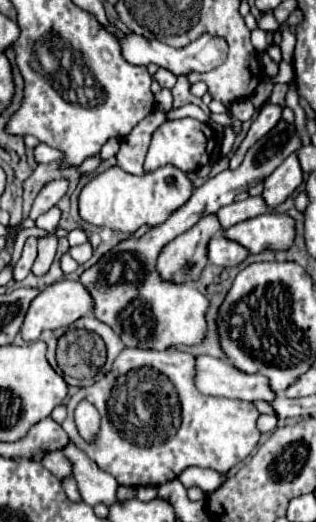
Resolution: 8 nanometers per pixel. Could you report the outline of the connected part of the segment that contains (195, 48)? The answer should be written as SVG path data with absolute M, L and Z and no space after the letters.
M133 32L125 34L119 38L119 46L121 46L121 52L123 52L123 58L133 64L133 66L147 66L147 64L157 64L161 68L167 68L171 70L175 76L181 76L181 74L187 74L191 70L195 72L207 72L207 70L213 70L217 68L225 56L227 56L227 42L223 38L215 38L215 36L201 36L199 40L191 42L189 46L185 48L171 48L159 40L147 40L143 36L137 36Z

